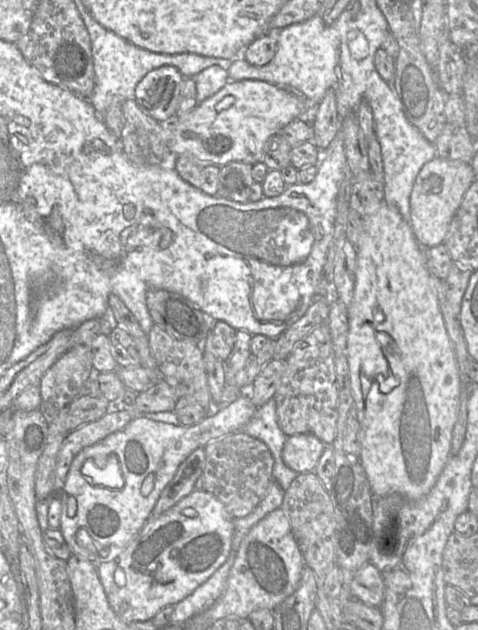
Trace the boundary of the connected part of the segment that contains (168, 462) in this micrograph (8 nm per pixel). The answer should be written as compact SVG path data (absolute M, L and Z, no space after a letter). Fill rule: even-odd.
M247 390L224 408L214 408L209 416L193 426L136 417L122 430L83 448L74 457L59 495L62 504L59 529L72 555L90 562L100 559L99 552L92 552L78 538L80 529L86 530L97 551L112 546L124 550L152 515L162 491L175 476L179 465L197 448L241 431L256 410ZM151 473L155 474L153 489L148 495L143 495L143 481ZM69 496L77 500L74 517L67 514Z

